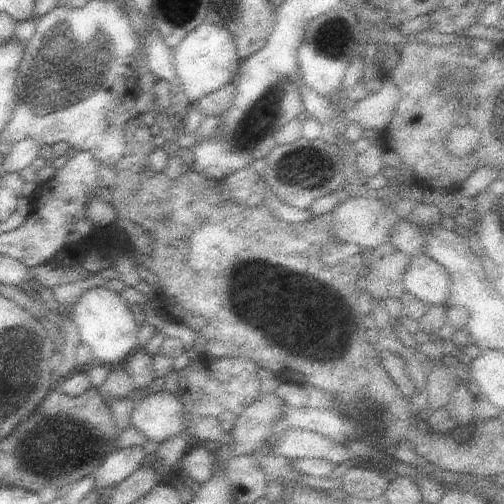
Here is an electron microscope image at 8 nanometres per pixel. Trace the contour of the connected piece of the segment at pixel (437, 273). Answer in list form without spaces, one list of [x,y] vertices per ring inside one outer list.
[[[425,253],[409,257],[401,282],[404,292],[412,294],[430,307],[448,304],[451,280],[445,269]]]

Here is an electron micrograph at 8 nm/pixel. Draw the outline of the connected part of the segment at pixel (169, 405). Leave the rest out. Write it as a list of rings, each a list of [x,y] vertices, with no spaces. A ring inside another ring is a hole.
[[[163,389],[151,392],[139,402],[135,402],[129,422],[142,433],[146,440],[163,444],[165,440],[188,432],[185,411],[174,394]]]

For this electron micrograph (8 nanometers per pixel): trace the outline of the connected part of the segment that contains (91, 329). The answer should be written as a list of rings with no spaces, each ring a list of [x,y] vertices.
[[[105,285],[87,288],[71,308],[71,318],[77,327],[80,342],[87,344],[93,359],[110,367],[122,366],[137,344],[135,332],[139,325],[135,324],[133,313],[127,310],[127,304],[118,292]]]

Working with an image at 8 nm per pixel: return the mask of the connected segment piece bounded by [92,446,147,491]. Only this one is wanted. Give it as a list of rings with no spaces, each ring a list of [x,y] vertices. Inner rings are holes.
[[[142,446],[117,448],[105,457],[97,469],[92,488],[99,488],[101,491],[111,489],[121,480],[125,480],[129,474],[133,474],[141,464],[145,463],[146,458],[147,454]]]

